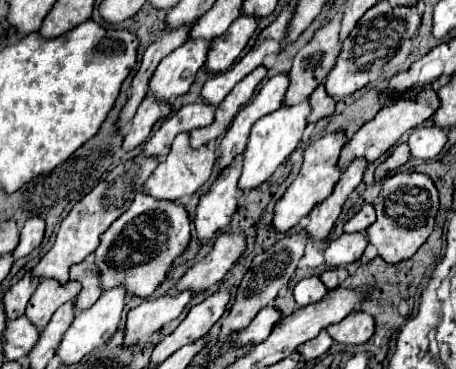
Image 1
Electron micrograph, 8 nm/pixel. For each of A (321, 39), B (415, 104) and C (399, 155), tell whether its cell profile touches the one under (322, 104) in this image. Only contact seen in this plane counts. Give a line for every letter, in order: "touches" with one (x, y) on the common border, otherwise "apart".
A: touches (314, 90)
B: apart
C: apart

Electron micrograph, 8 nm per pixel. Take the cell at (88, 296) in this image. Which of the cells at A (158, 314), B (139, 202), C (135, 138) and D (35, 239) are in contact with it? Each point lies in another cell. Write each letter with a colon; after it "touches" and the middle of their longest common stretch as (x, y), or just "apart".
A: apart
B: touches (98, 272)
C: apart
D: apart

